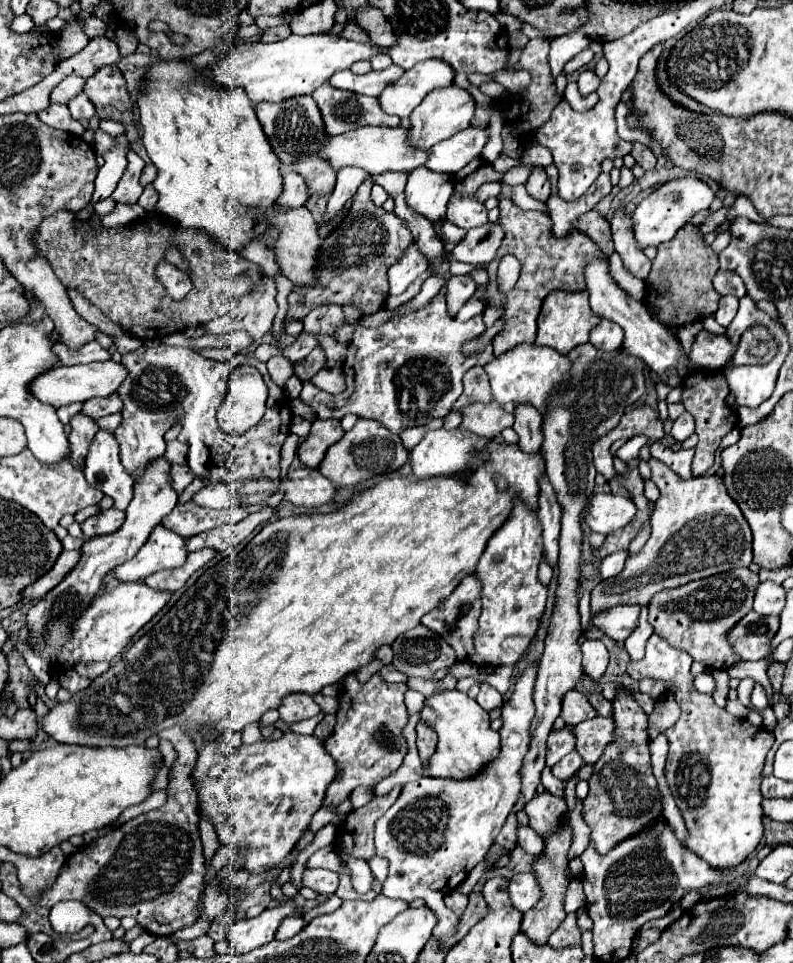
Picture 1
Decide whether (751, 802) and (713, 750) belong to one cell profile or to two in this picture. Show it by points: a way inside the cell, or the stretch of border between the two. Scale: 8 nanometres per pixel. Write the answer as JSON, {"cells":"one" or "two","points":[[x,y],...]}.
{"cells":"one","points":[[742,803],[742,787]]}

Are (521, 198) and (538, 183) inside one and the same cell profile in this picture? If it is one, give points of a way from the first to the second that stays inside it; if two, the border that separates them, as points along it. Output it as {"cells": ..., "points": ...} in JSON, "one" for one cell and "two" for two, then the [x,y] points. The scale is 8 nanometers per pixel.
{"cells":"two","points":[[525,185],[527,193],[531,197],[546,203]]}

